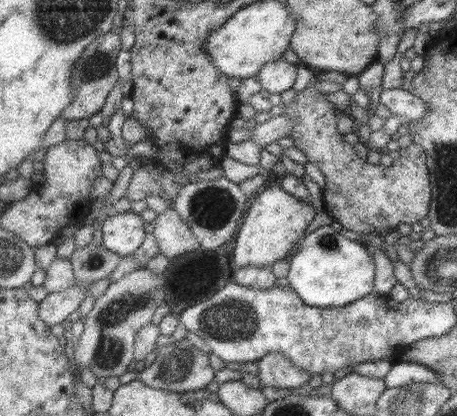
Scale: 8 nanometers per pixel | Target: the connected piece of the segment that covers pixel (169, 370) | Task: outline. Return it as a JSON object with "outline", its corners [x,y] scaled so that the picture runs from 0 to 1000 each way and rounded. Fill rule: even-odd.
{"outline":[[[409,813],[344,839],[339,868],[304,894],[304,913],[322,928],[383,942],[449,935],[468,909],[470,892],[457,873],[455,851],[427,834]]]}

